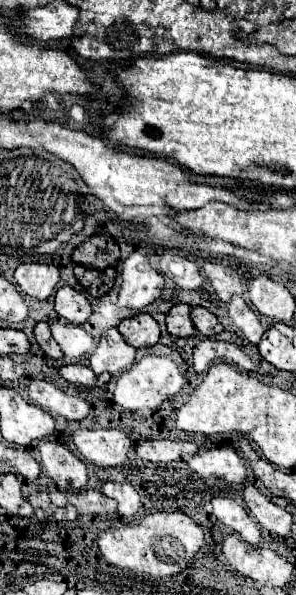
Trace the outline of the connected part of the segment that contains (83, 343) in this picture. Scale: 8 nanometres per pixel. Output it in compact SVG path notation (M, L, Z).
M53 321L51 335L61 347L63 355L67 357L81 357L85 353L91 353L97 347L97 341L83 327L73 325L73 323Z

